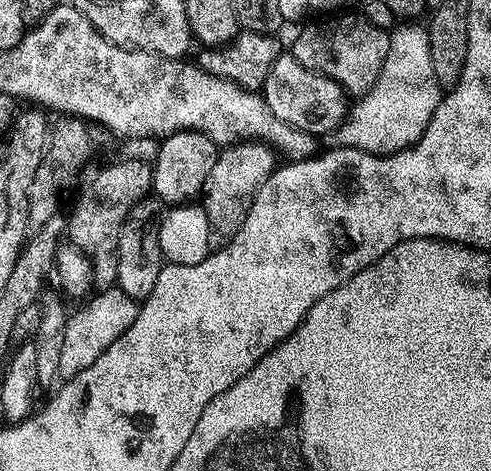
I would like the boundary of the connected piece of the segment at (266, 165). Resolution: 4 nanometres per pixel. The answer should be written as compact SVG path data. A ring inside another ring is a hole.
M239 141L225 149L219 150L216 165L212 165L212 173L208 173L208 181L204 181L200 196L200 206L210 222L211 232L215 236L229 237L235 235L244 225L248 217L248 209L252 209L252 201L274 172L276 155L265 143L257 141Z

